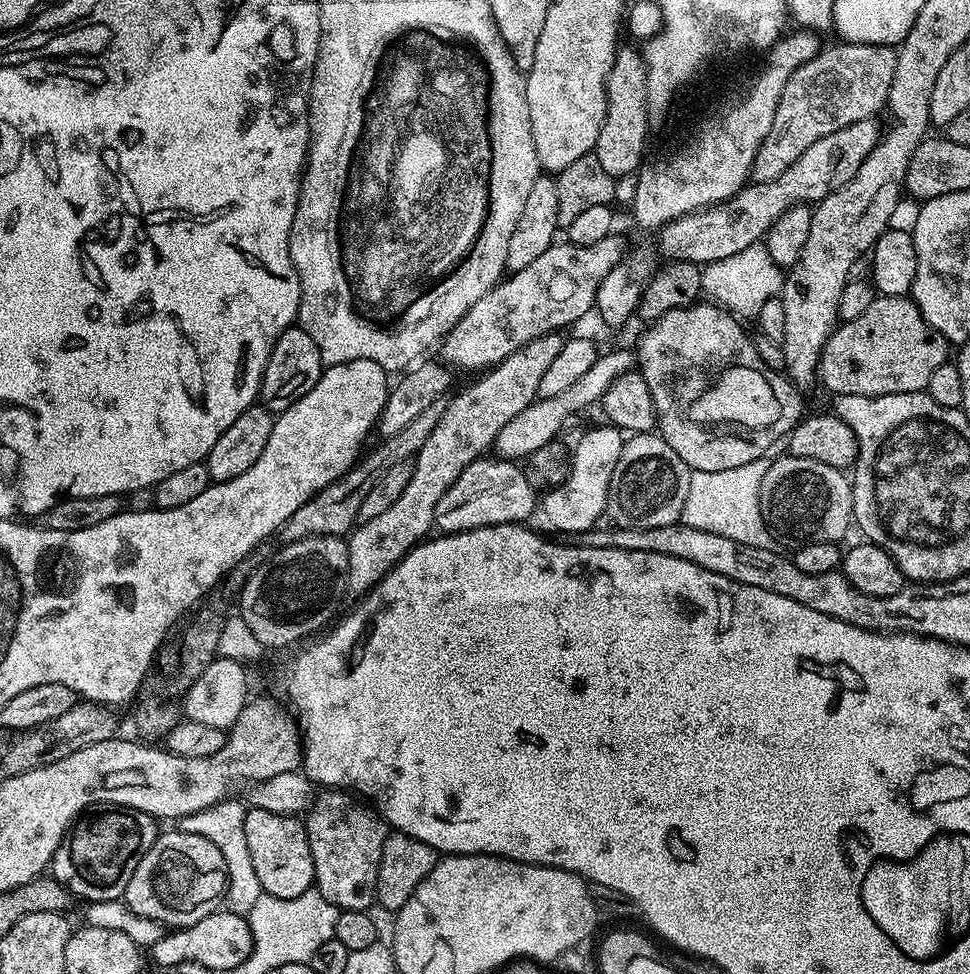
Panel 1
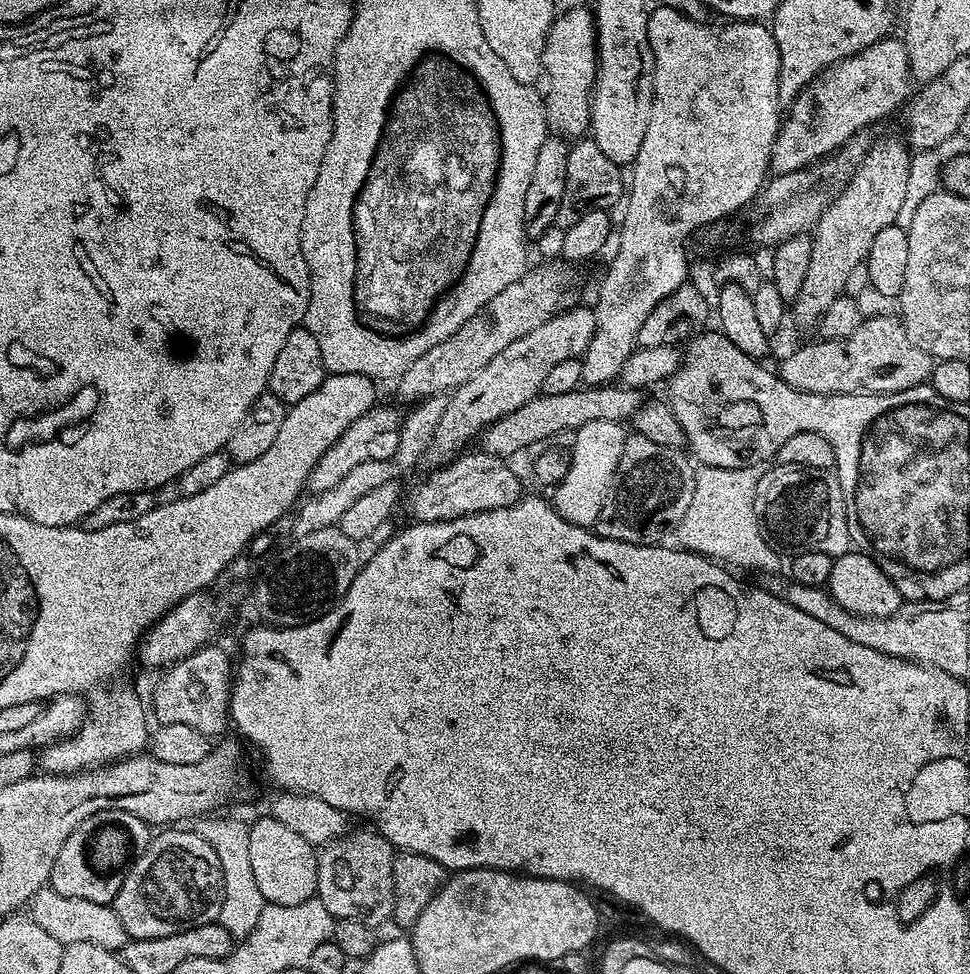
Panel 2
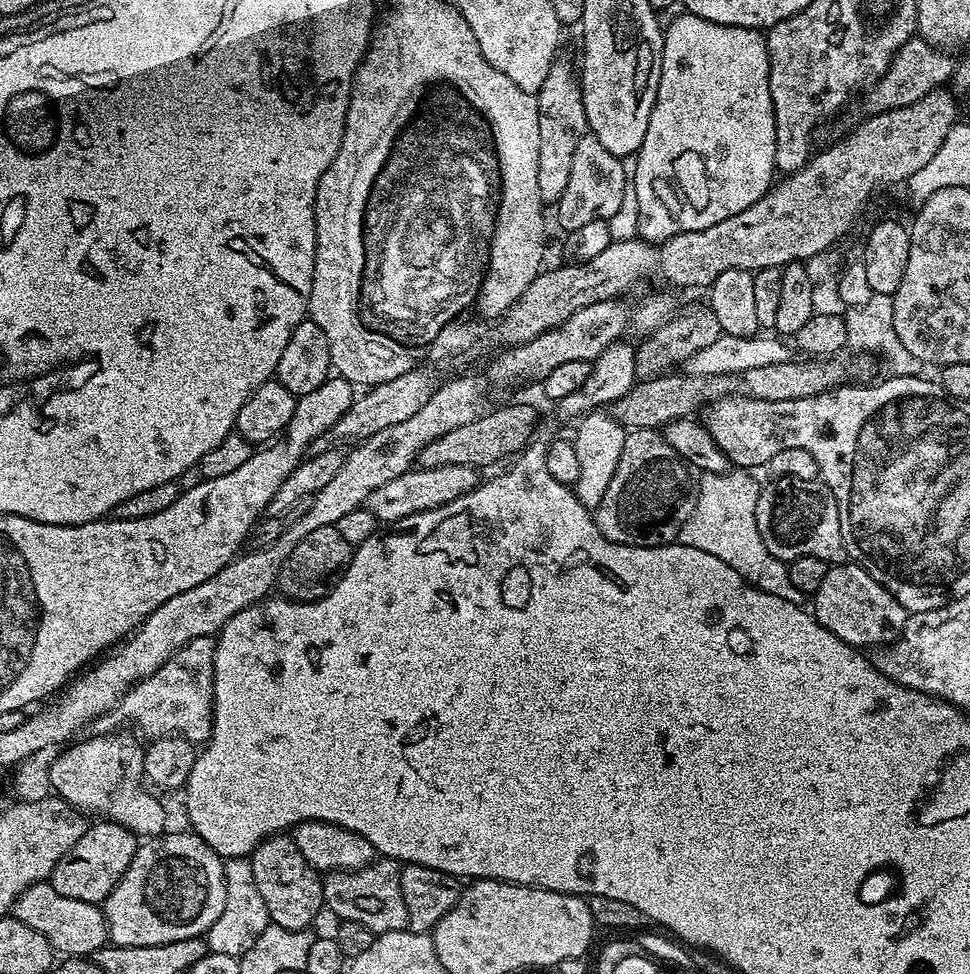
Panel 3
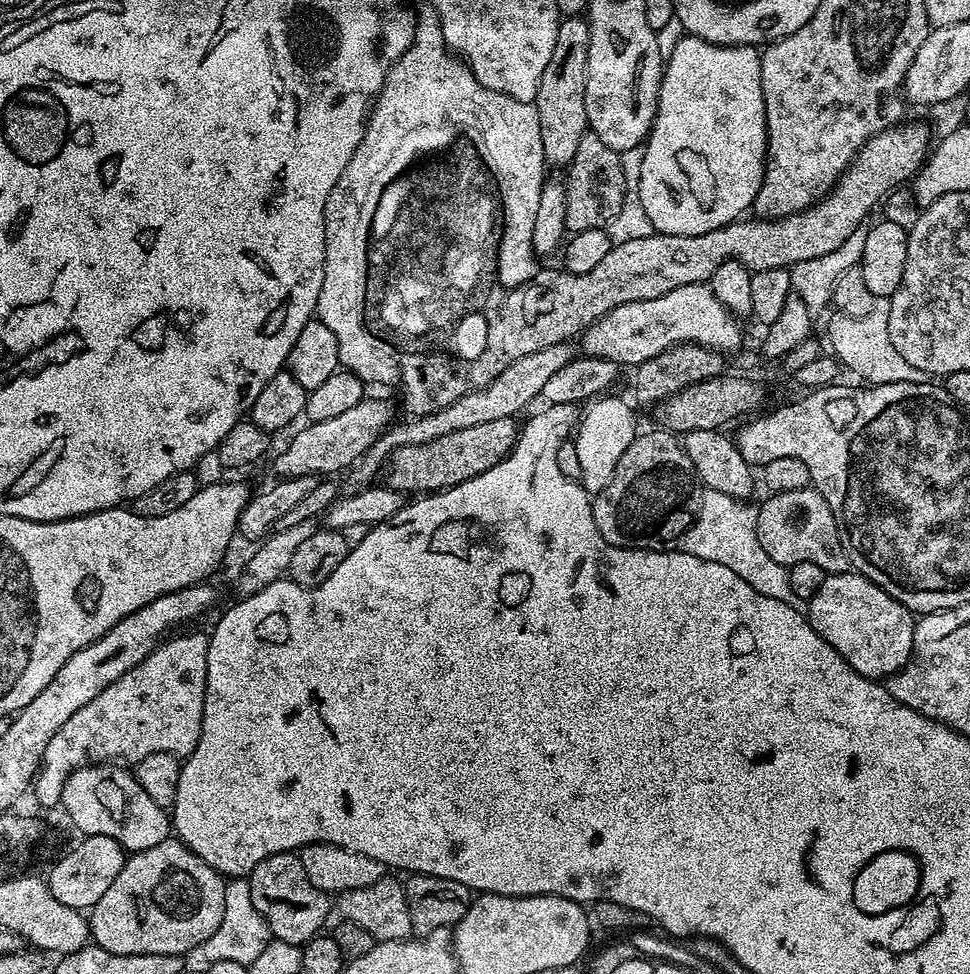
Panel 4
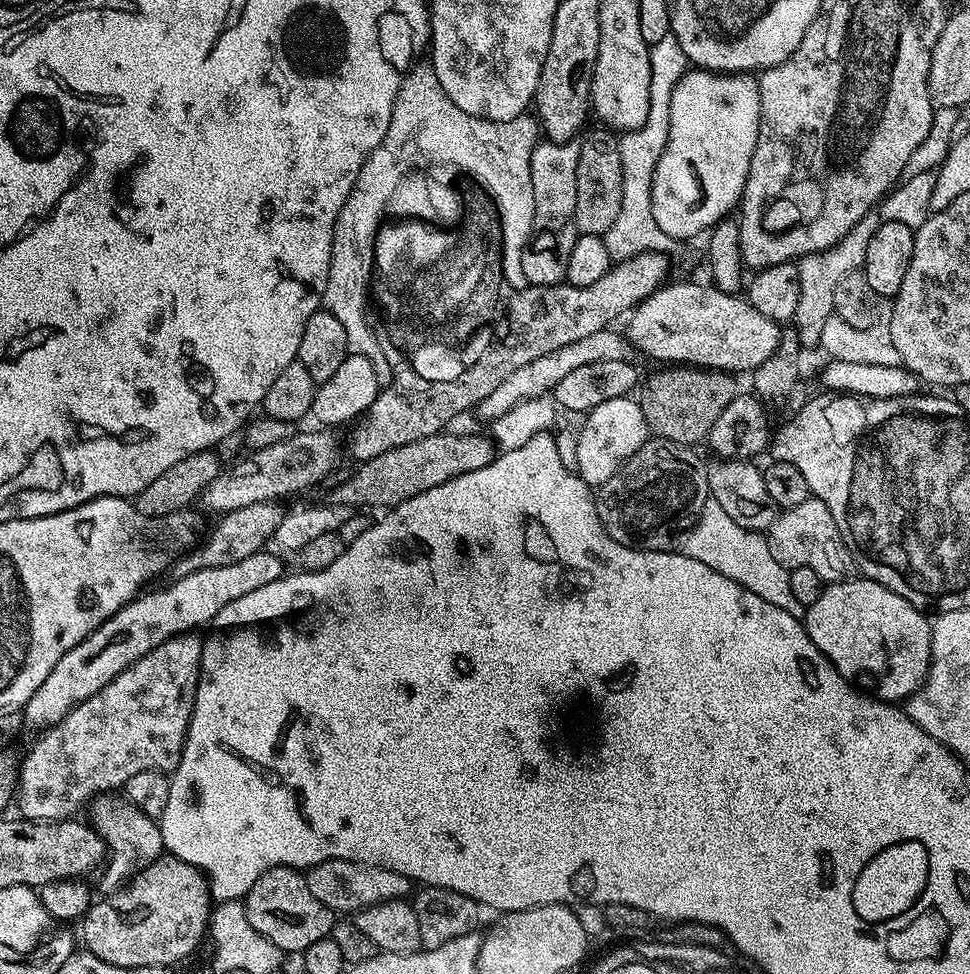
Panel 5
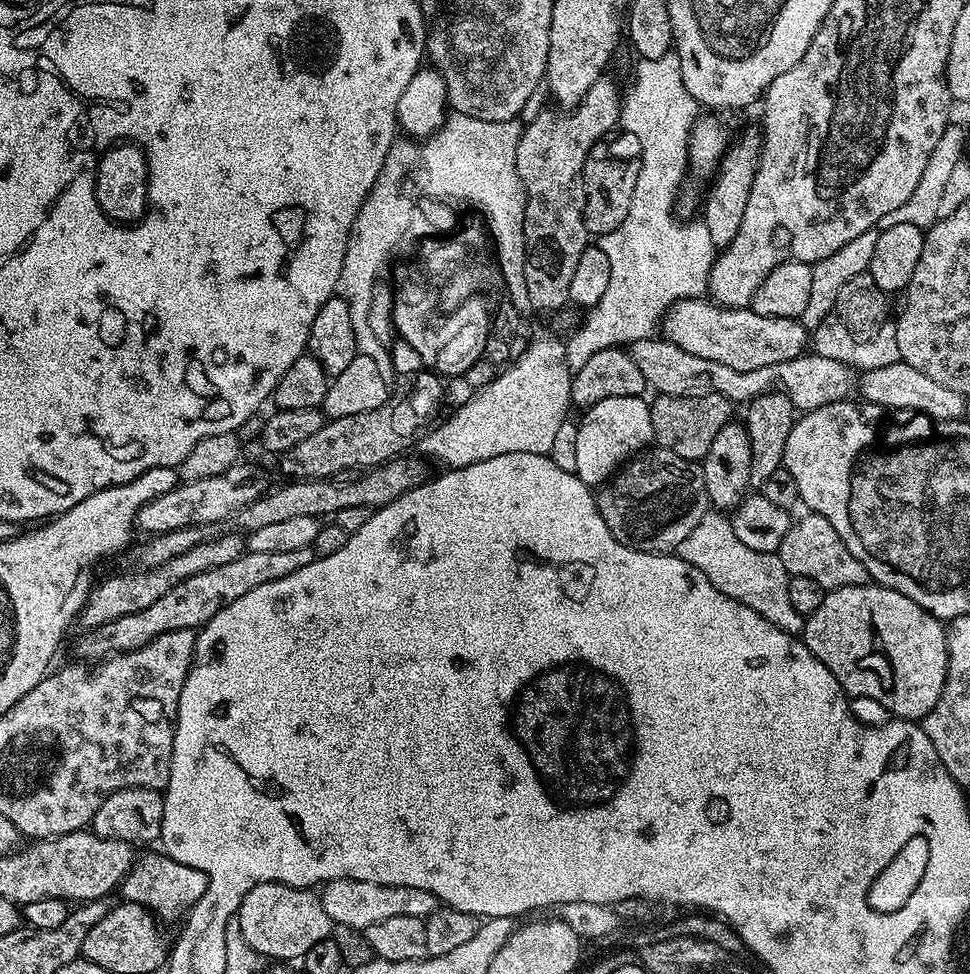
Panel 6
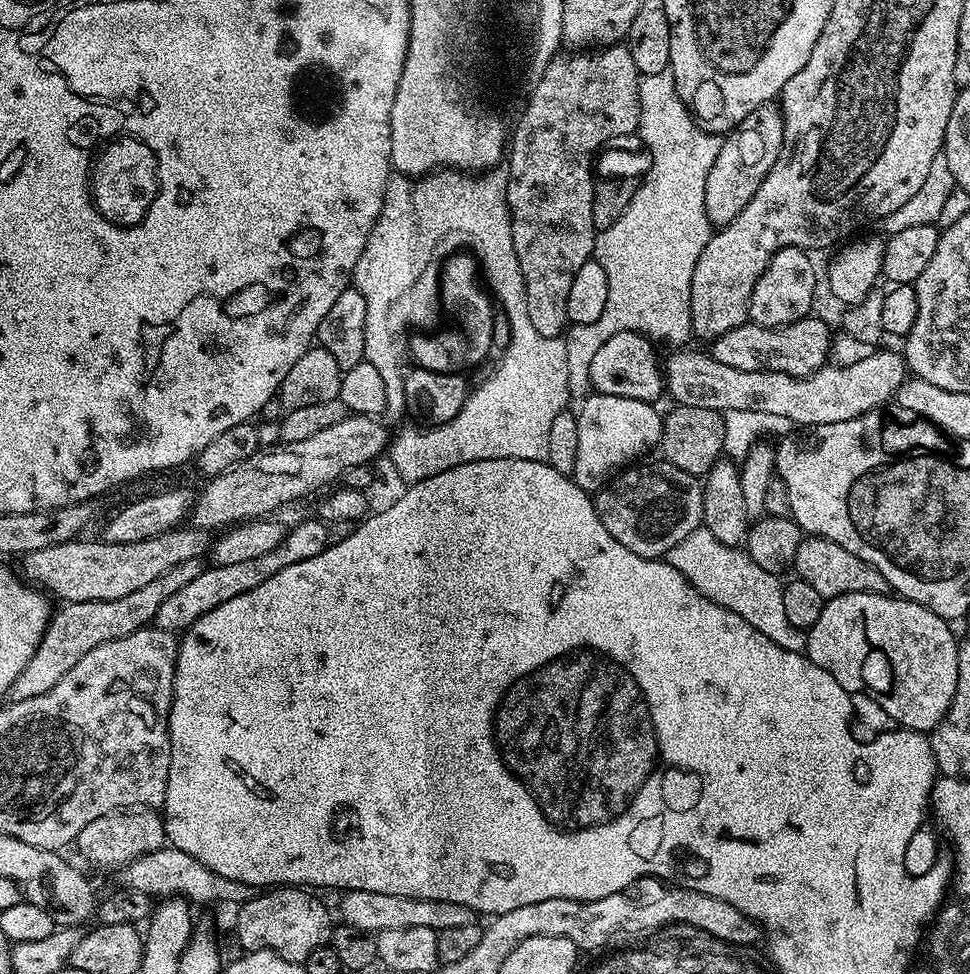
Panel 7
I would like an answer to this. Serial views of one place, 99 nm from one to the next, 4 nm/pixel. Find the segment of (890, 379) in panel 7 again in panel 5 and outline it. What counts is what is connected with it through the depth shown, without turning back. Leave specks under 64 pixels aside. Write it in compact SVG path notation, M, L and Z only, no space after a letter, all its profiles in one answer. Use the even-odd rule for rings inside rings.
M611 327L598 330L598 334L589 334L587 338L581 338L578 342L570 342L570 346L562 346L562 350L554 350L542 358L534 358L534 362L526 362L526 366L518 366L508 374L504 382L499 383L499 387L491 391L485 400L479 404L478 413L485 422L491 422L502 418L514 406L518 406L527 400L533 400L536 396L542 396L555 390L558 382L566 378L577 366L586 366L589 362L622 362L631 361L634 356L634 349L623 335L612 332Z

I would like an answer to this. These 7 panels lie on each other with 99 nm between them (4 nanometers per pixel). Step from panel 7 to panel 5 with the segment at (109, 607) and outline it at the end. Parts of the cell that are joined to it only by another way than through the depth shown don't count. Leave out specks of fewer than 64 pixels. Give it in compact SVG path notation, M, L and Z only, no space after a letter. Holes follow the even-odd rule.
M267 500L254 502L254 506L242 506L242 510L223 513L217 519L220 521L209 532L207 529L206 535L199 543L172 561L171 579L177 580L186 574L194 574L194 570L206 570L210 566L231 566L233 562L242 562L242 558L250 558L250 554L265 551L274 530L278 530L278 522L282 522L284 517L285 509L280 507L277 501Z

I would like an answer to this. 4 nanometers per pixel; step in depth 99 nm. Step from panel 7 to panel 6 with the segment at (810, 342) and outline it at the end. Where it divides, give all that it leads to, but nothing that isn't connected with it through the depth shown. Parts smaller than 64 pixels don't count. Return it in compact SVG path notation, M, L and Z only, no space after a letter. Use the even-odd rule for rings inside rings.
M708 298L680 300L662 321L663 339L682 346L698 358L710 358L731 366L734 370L762 370L762 366L774 366L790 362L805 355L810 344L810 332L799 319L766 318L747 308L721 308Z

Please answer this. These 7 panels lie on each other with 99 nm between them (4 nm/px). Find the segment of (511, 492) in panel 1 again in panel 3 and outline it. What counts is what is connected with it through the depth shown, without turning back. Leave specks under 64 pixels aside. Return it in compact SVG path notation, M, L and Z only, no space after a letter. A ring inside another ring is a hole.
M470 466L417 467L411 472L394 478L394 482L386 482L386 486L378 486L374 494L366 497L363 507L370 509L376 515L377 521L399 522L408 516L449 504L451 500L457 500L459 496L464 496L477 487L481 480L481 473Z

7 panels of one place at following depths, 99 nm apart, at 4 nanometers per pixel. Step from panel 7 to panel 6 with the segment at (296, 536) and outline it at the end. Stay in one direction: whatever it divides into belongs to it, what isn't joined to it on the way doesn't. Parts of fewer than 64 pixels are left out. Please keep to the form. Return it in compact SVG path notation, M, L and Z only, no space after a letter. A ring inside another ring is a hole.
M312 548L290 550L279 554L258 554L245 551L234 562L226 566L218 566L214 570L206 570L206 574L194 574L194 578L186 578L186 582L178 582L174 590L169 590L158 602L146 606L138 614L126 614L126 618L118 618L98 628L93 628L84 634L84 638L77 644L76 652L84 660L100 662L117 652L129 652L146 646L158 634L166 634L170 630L186 630L204 627L230 602L238 602L242 594L250 594L250 590L258 590L258 586L266 586L266 582L274 582L278 578L286 578L294 574L294 570L302 570L314 558Z

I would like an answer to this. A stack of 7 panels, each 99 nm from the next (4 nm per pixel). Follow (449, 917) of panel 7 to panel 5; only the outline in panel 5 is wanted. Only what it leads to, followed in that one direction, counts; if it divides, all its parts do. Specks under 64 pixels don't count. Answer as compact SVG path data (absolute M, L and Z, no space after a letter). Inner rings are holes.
M327 860L307 869L306 875L310 894L314 894L314 898L318 898L318 902L322 902L333 914L355 914L363 908L369 908L387 900L403 900L414 888L413 881L394 870L370 868L349 860Z

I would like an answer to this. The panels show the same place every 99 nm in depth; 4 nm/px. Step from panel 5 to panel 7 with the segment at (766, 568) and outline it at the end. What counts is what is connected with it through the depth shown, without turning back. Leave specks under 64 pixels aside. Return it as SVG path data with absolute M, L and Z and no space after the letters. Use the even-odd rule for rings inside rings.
M701 526L695 528L686 538L682 538L682 542L678 542L678 546L670 546L666 559L668 564L674 566L674 570L678 570L678 574L687 578L705 598L738 614L746 622L750 622L750 626L754 626L763 636L770 638L778 646L782 646L782 650L804 652L807 649L807 635L801 629L792 628L790 622L786 622L786 609L782 606L784 584L780 580L781 577L775 572L762 570L762 566L758 566L758 562L750 559L747 551L741 550L739 547L723 545L717 538L714 538L710 530Z

